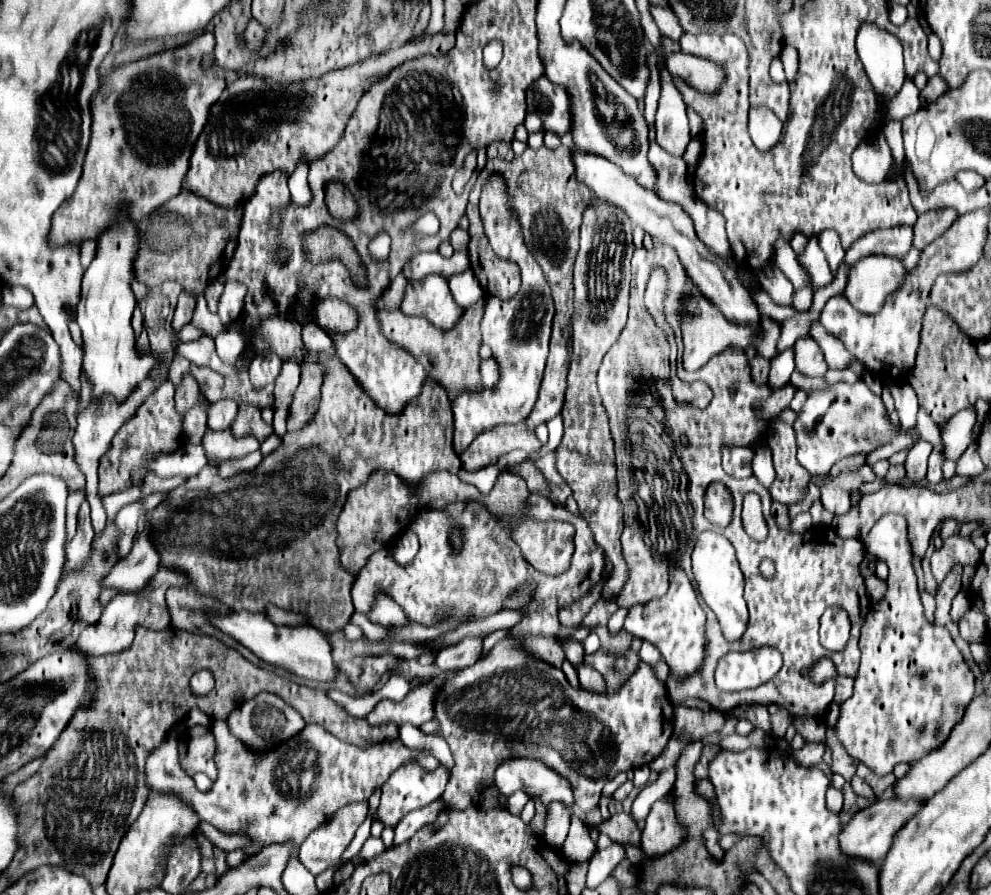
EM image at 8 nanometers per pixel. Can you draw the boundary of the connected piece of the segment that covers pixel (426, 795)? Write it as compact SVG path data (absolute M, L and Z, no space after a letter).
M404 764L402 768L398 768L398 772L392 772L390 780L386 780L386 784L382 786L382 798L380 798L380 806L376 810L378 820L384 826L394 828L410 810L428 806L430 802L438 800L446 788L446 782L450 778L450 772L444 764L440 764L438 768L434 768L434 772L426 772L426 768L418 768L418 764Z

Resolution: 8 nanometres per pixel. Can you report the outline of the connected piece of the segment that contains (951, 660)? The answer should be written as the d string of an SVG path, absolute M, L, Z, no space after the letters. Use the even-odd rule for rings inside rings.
M896 514L882 516L868 532L864 546L868 554L882 558L888 564L888 590L882 600L872 604L866 616L860 636L862 660L854 680L854 694L840 704L840 718L832 730L852 758L866 764L874 774L884 776L892 772L896 764L914 762L948 738L952 726L962 718L964 708L974 694L974 674L964 662L958 646L952 642L948 630L930 624L924 616L912 568L912 544L906 534L906 520Z

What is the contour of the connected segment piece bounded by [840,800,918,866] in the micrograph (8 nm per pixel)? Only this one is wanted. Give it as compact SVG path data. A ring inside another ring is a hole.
M876 800L876 804L858 810L852 814L848 824L842 826L840 832L840 848L846 852L846 856L854 856L860 860L870 860L870 864L878 866L886 858L886 852L892 844L892 836L904 826L914 814L918 812L916 802L898 802L898 800Z

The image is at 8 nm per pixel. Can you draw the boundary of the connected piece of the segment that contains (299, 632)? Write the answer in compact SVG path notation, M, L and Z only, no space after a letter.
M212 612L212 624L218 626L222 632L236 638L240 644L244 644L250 652L254 652L258 658L278 664L298 676L310 678L310 680L330 680L334 678L336 666L332 662L332 644L330 634L318 632L318 628L310 626L280 626L268 620L266 614L254 614L254 612L230 612L220 614Z

